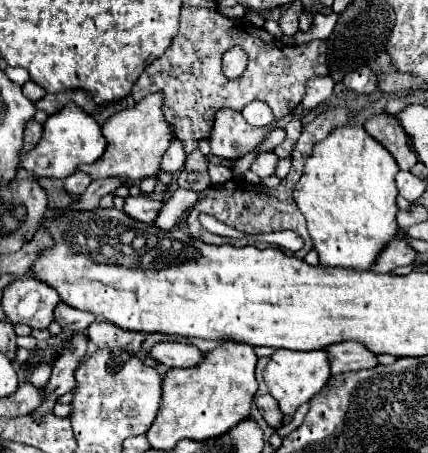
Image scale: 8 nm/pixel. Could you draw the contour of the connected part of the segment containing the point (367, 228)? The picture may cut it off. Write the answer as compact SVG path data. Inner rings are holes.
M343 126L333 130L331 136L317 142L311 158L305 164L303 176L295 186L293 198L307 220L309 234L313 238L313 248L319 254L319 264L325 268L353 268L353 270L371 270L379 254L385 246L395 240L397 234L397 186L395 176L399 166L379 142L371 140L371 136L361 126Z

